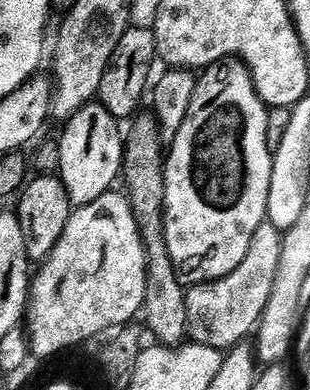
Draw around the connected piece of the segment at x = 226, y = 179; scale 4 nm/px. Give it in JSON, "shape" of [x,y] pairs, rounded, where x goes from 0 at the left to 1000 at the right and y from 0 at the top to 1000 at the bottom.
{"shape":[[[671,174],[655,182],[648,197],[635,203],[635,221],[619,246],[616,272],[606,277],[600,305],[587,323],[571,326],[561,367],[529,405],[535,490],[568,497],[581,518],[594,518],[606,533],[613,528],[652,528],[645,513],[632,523],[632,497],[619,487],[613,467],[613,379],[619,379],[619,354],[639,333],[639,323],[658,318],[658,308],[677,297],[690,272],[703,272],[703,631],[539,631],[542,656],[561,679],[565,705],[587,728],[603,736],[635,733],[642,726],[677,723],[677,703],[703,703],[716,713],[716,692],[752,697],[742,682],[765,687],[803,651],[806,628],[816,621],[816,600],[845,569],[861,567],[858,536],[865,533],[865,492],[877,472],[877,431],[884,428],[884,397],[877,392],[877,354],[852,338],[845,323],[865,308],[865,274],[858,264],[832,272],[845,251],[819,228],[816,208],[803,187],[768,179],[703,179],[716,174]]]}

